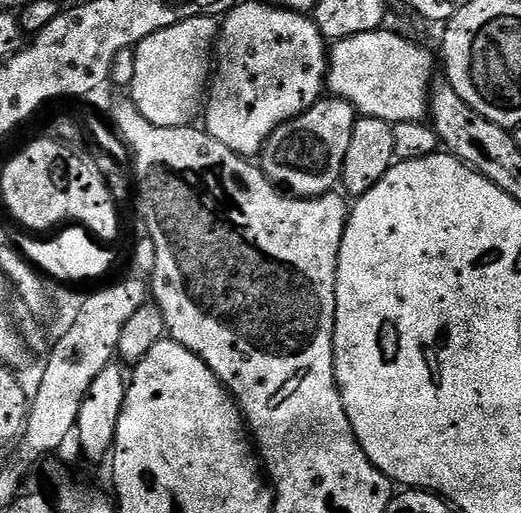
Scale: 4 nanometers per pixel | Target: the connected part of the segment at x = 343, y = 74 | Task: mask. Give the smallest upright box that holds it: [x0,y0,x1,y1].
[327,27,435,123]

